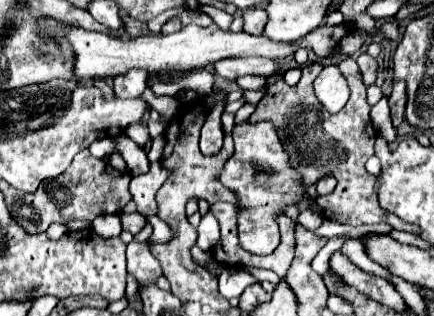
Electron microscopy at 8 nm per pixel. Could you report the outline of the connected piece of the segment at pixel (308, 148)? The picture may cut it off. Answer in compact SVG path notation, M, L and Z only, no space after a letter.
M344 58L338 64L340 72L348 80L350 88L350 100L338 114L330 114L316 98L312 82L322 72L322 64L306 64L302 68L302 78L296 86L288 86L284 80L278 80L268 86L266 94L258 102L254 114L248 118L248 122L272 122L276 126L276 132L280 134L280 140L284 142L284 150L288 150L290 158L296 160L292 168L302 176L304 186L316 184L324 176L334 176L338 180L334 192L328 196L328 208L334 214L334 220L350 224L350 226L362 226L362 224L376 224L376 222L388 222L394 226L394 230L402 232L418 232L418 226L404 222L392 212L386 212L378 204L376 196L376 176L372 176L364 164L374 154L374 140L376 132L370 124L370 106L366 102L366 86L362 82L362 72L352 58Z

